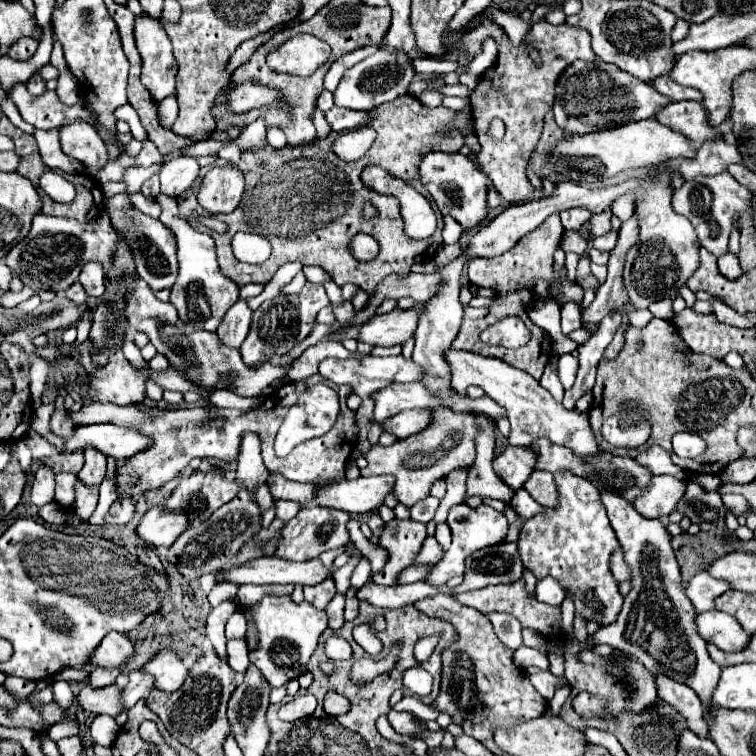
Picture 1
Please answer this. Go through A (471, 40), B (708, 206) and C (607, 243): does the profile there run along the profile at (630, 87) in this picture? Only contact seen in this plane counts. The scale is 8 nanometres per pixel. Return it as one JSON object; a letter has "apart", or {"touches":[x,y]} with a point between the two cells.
{"A":{"touches":[561,74]},"B":"apart","C":"apart"}

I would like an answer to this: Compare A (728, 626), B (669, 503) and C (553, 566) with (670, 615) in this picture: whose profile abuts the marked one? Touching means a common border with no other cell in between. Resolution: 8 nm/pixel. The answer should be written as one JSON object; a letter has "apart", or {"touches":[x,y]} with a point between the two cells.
{"A":{"touches":[697,630]},"B":{"touches":[643,515]},"C":{"touches":[608,517]}}

